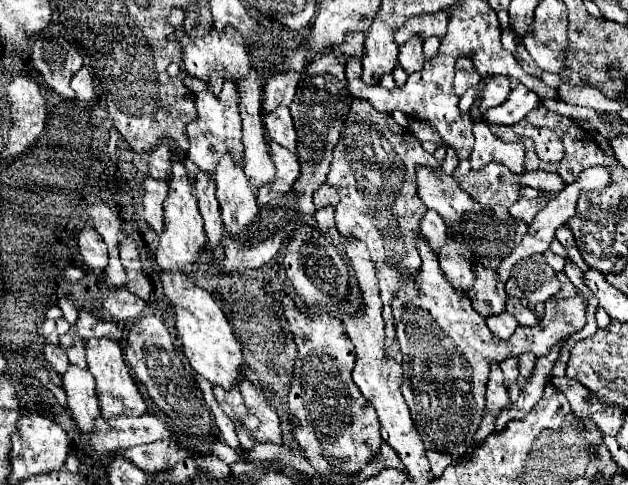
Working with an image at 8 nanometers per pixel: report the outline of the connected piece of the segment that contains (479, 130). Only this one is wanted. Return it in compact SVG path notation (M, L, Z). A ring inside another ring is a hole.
M477 121L473 125L473 135L475 135L475 147L471 153L473 169L481 169L483 165L487 165L491 161L499 161L515 171L515 153L525 153L523 143L499 141L483 121Z

